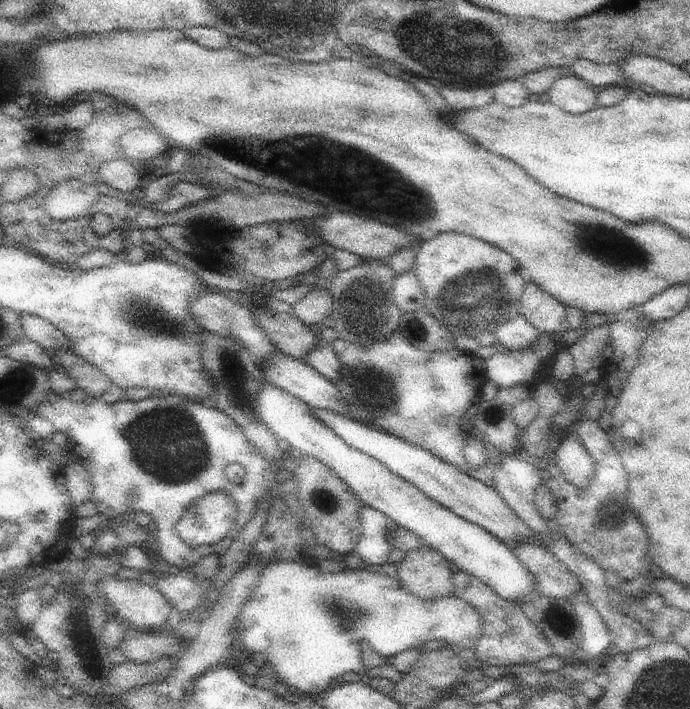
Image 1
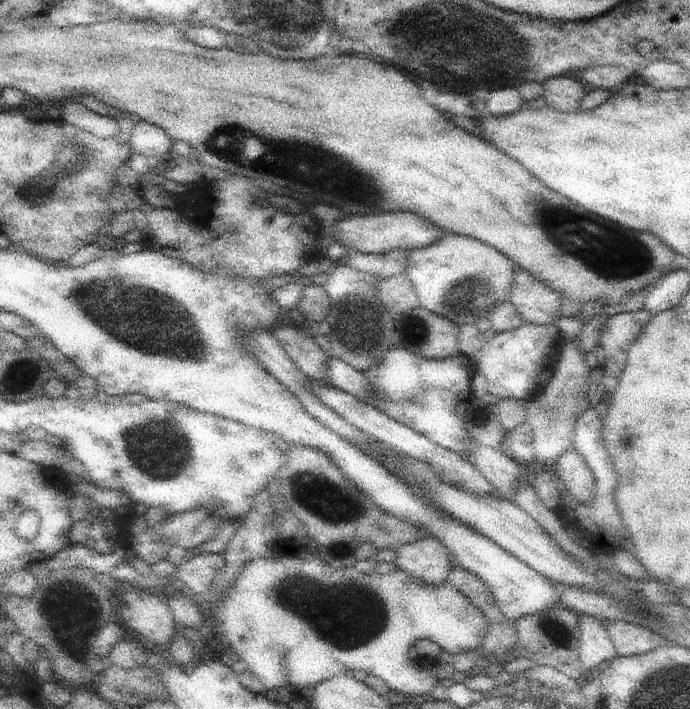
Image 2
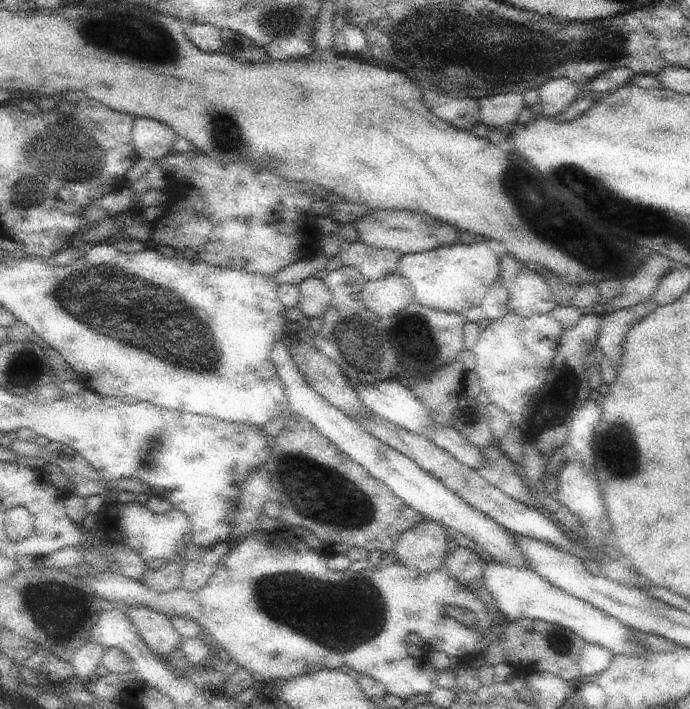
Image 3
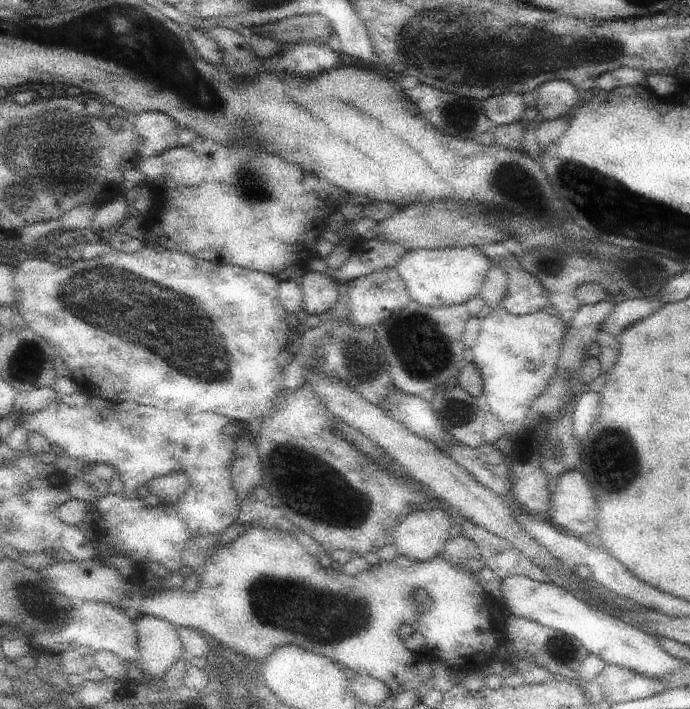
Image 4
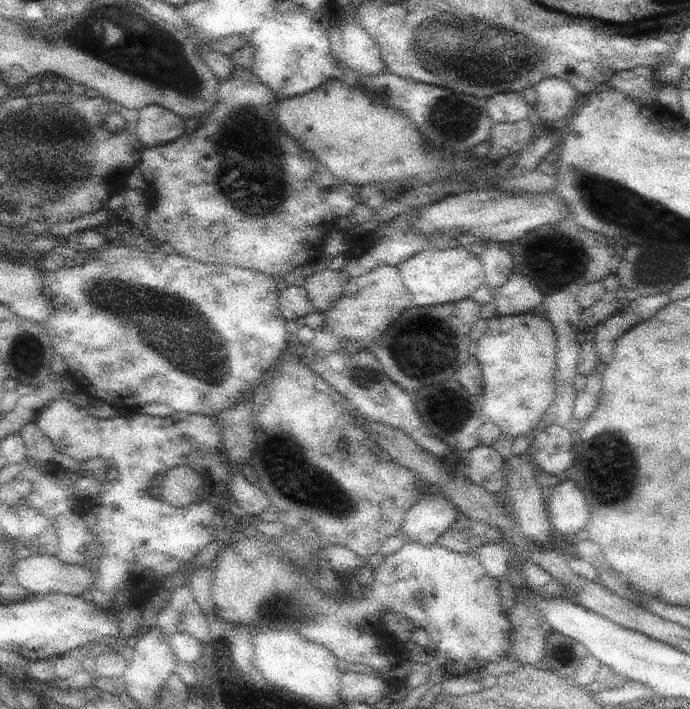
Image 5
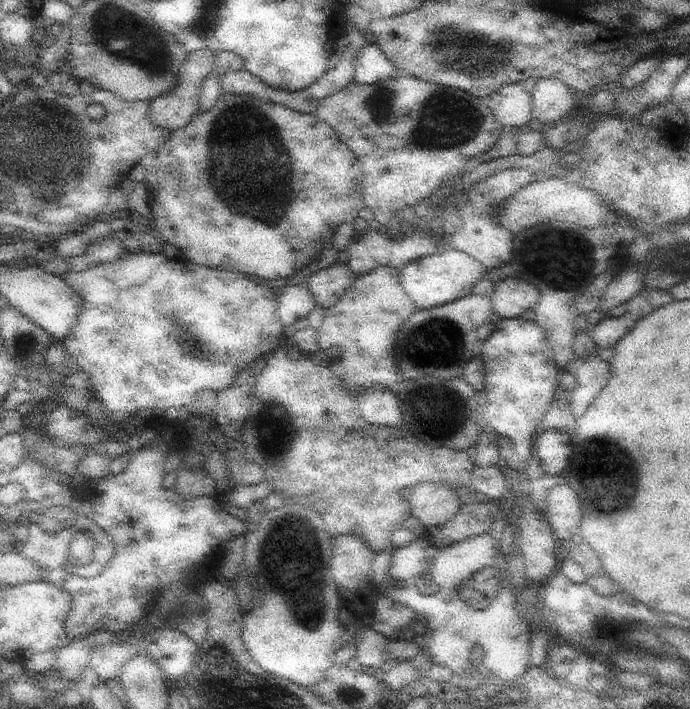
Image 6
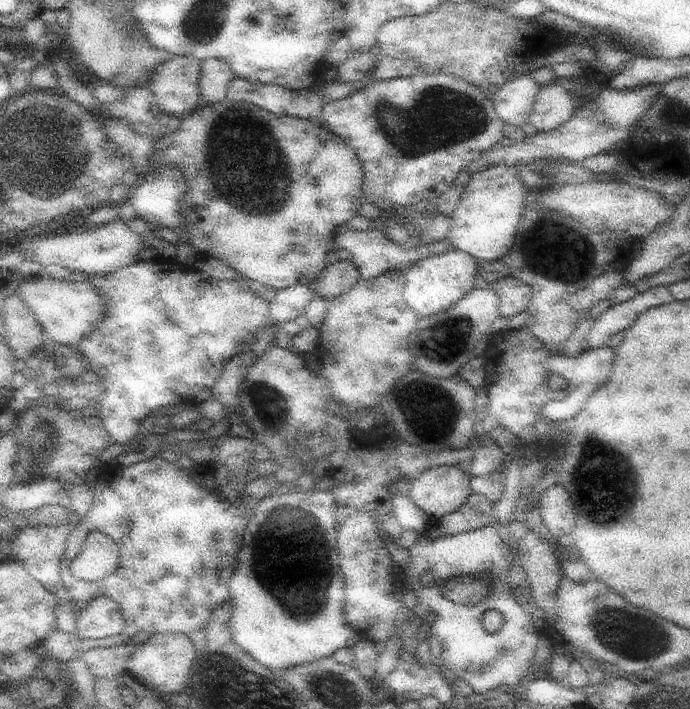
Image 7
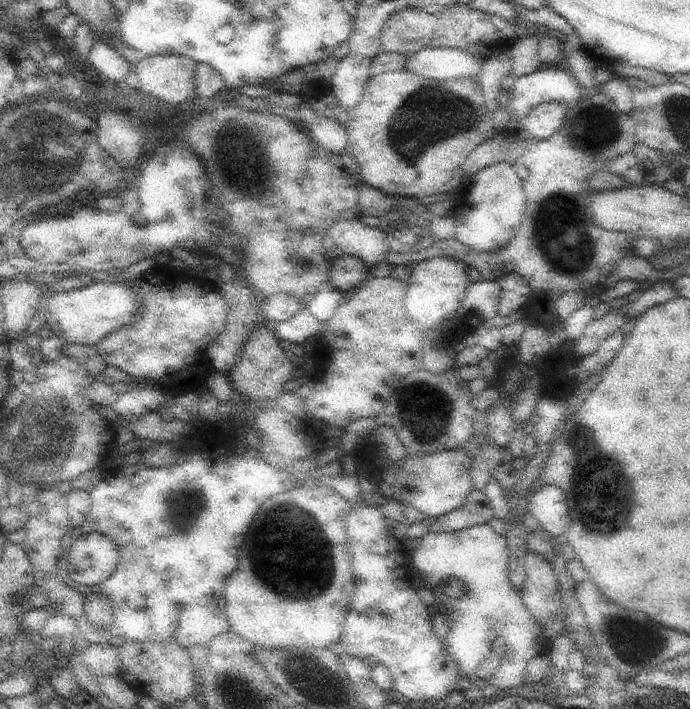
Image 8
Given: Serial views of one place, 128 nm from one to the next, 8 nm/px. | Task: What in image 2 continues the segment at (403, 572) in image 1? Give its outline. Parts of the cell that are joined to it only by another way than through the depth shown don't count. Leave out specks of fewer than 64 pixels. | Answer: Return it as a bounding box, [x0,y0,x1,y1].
[394,535,455,586]

